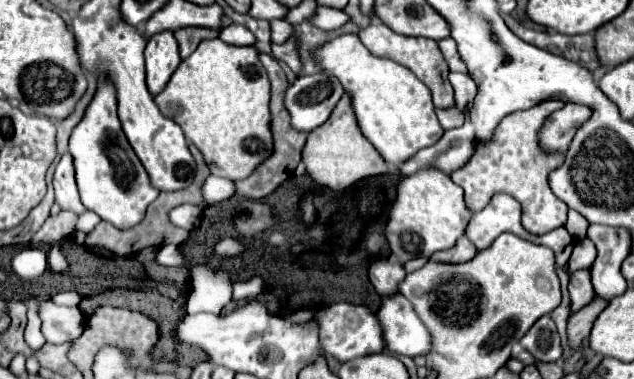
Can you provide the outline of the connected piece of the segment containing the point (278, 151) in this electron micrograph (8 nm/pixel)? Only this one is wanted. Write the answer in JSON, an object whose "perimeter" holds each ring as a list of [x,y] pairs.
{"perimeter":[[[259,52],[259,60],[261,64],[265,66],[267,74],[269,74],[269,82],[271,82],[271,104],[269,104],[269,110],[271,110],[271,134],[273,134],[273,152],[271,156],[259,164],[253,174],[245,180],[237,180],[235,182],[235,196],[239,198],[247,198],[247,200],[259,200],[259,198],[265,198],[267,194],[271,194],[281,182],[285,182],[293,170],[297,168],[299,160],[301,160],[301,148],[305,144],[305,138],[307,134],[305,132],[295,132],[291,126],[289,126],[289,114],[283,106],[283,92],[287,90],[287,80],[285,80],[285,72],[281,70],[281,66],[277,64],[277,60],[265,52]]]}

